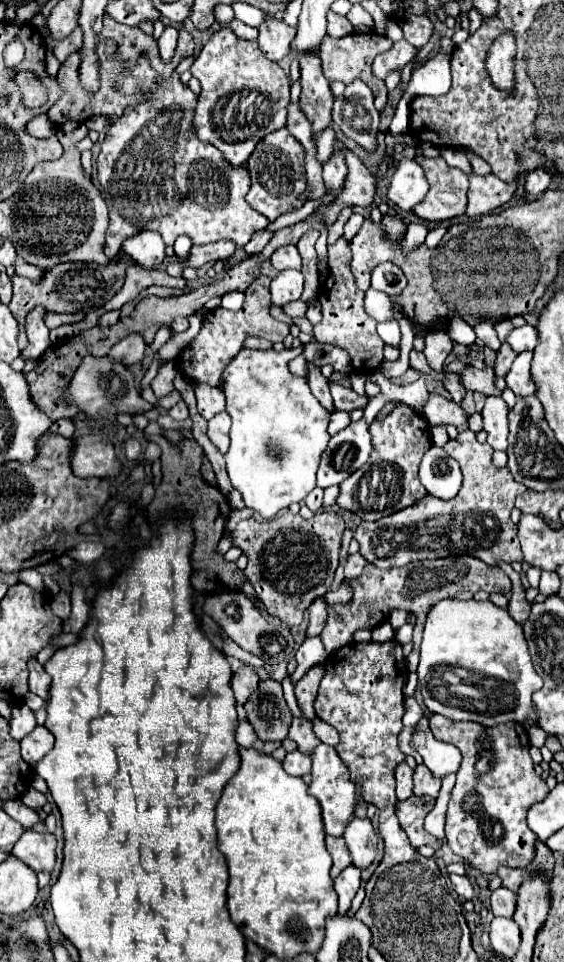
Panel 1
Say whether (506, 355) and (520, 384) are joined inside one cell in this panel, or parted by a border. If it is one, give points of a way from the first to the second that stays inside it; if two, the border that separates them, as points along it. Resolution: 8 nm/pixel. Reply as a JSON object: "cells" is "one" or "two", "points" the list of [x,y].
{"cells":"two","points":[[505,378],[505,376],[508,374],[508,371],[510,370],[510,367],[512,366],[512,363],[514,362],[514,359],[517,357],[517,354]]}

